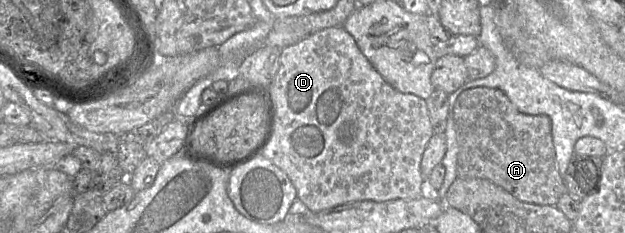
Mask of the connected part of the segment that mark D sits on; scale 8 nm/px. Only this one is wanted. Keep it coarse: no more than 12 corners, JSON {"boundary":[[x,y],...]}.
{"boundary":[[343,26],[282,49],[262,154],[310,211],[416,199],[426,100]]}

